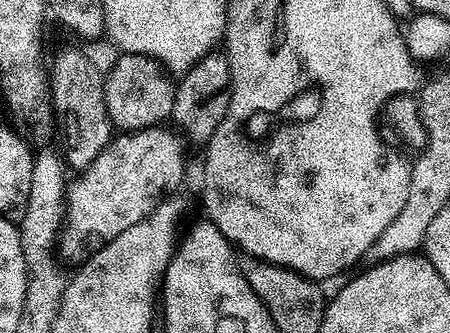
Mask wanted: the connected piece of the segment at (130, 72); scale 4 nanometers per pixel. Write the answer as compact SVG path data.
M121 53L119 57L104 80L106 108L113 127L117 131L127 132L167 123L176 99L176 82L169 71L150 56Z

